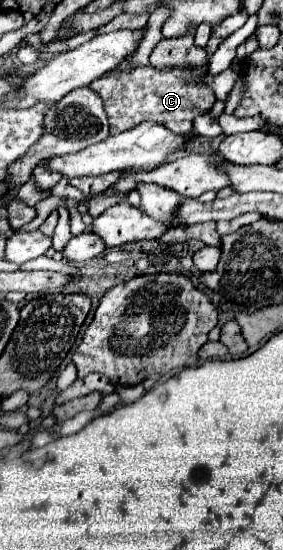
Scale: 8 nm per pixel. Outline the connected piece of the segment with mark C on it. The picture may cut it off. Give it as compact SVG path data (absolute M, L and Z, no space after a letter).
M152 66L136 68L132 72L110 72L108 76L102 76L102 80L96 80L90 88L104 100L104 110L108 114L110 134L120 134L124 130L130 130L138 126L144 120L158 122L166 128L170 128L176 134L184 134L192 130L192 118L208 112L216 96L206 86L194 86L194 78L200 78L206 74L206 66L202 70L186 70L186 68L166 68L158 70Z

